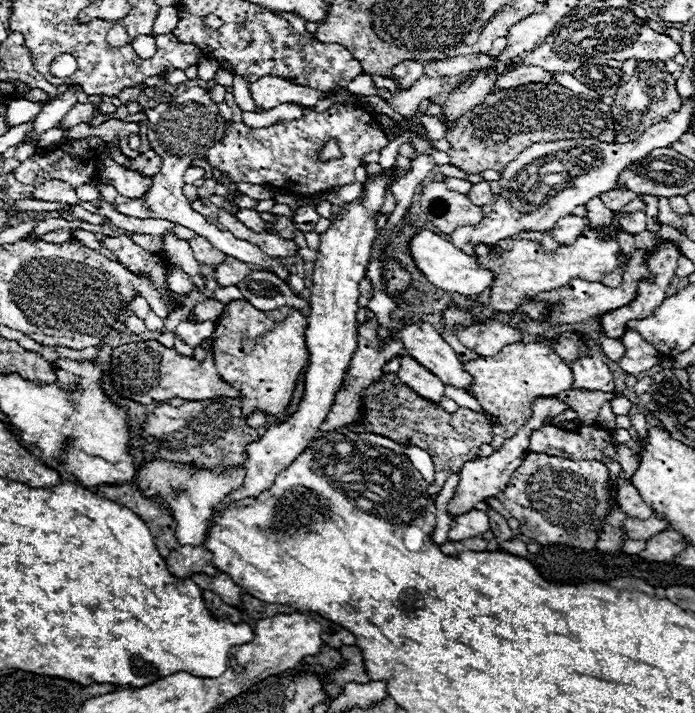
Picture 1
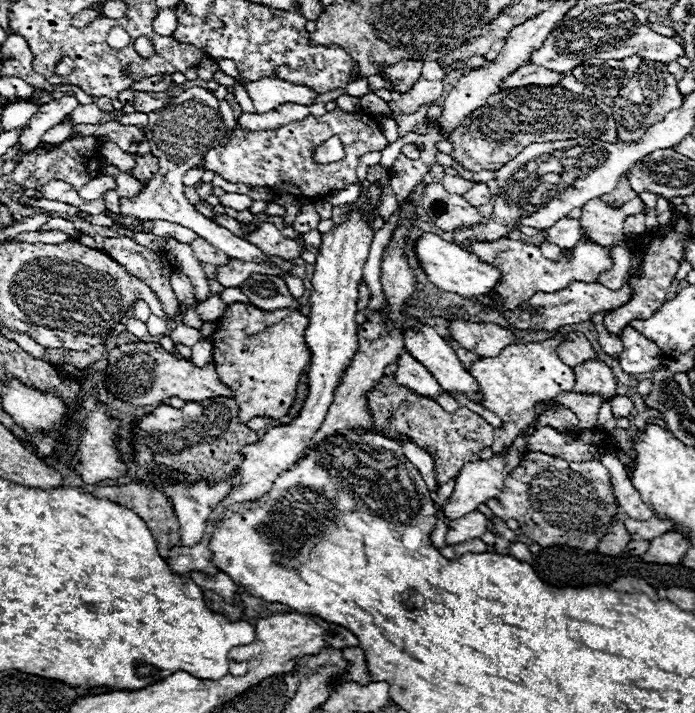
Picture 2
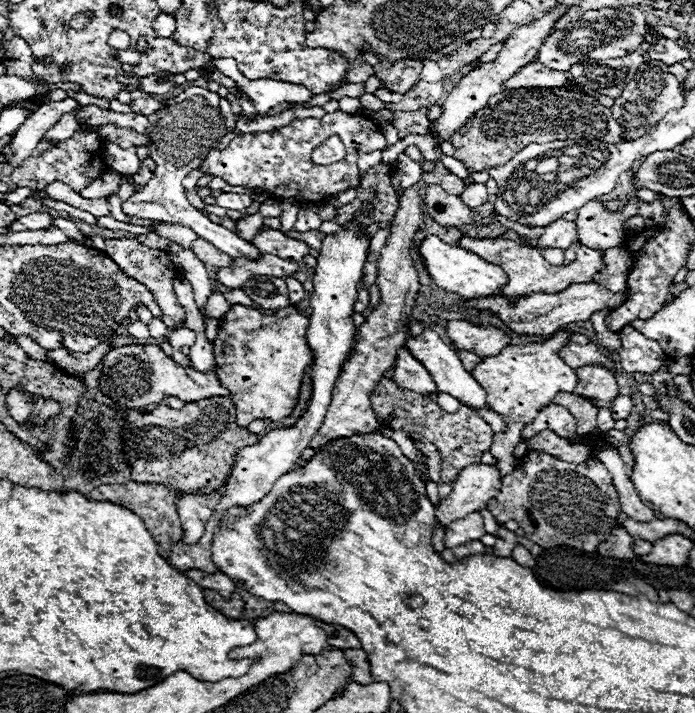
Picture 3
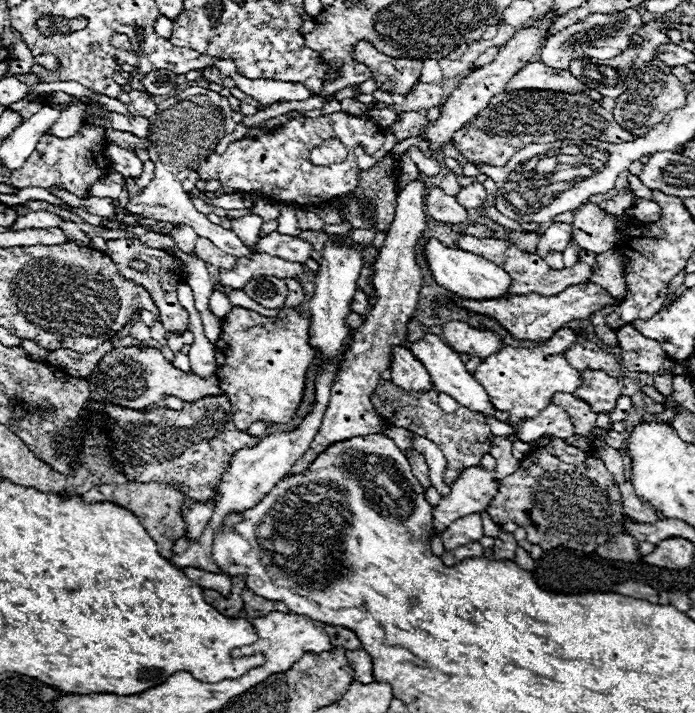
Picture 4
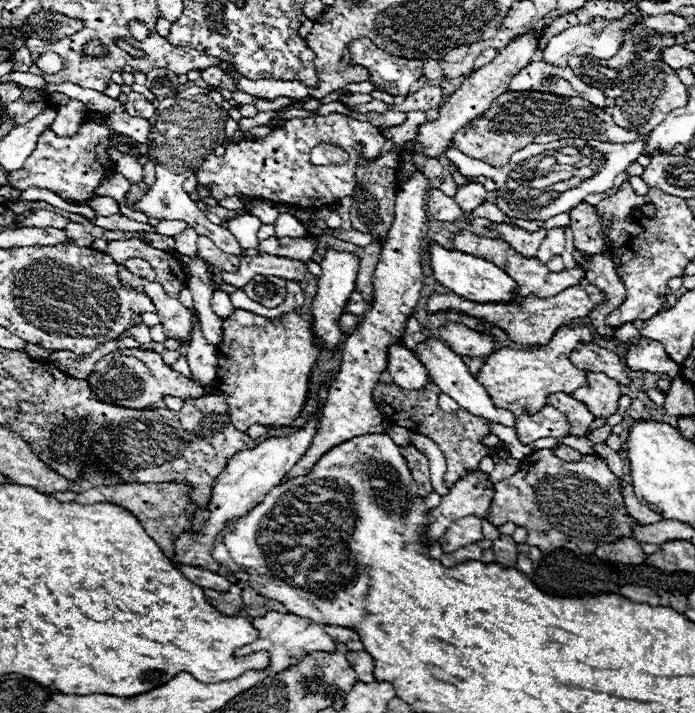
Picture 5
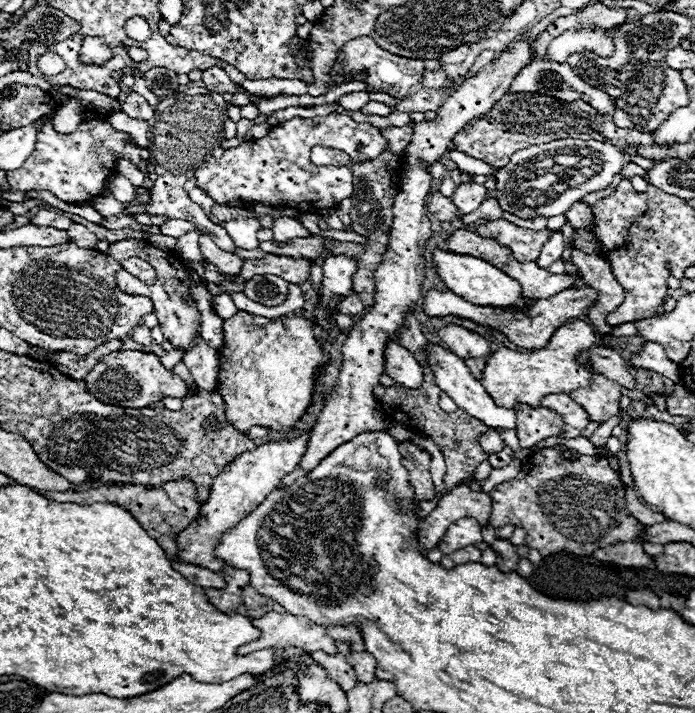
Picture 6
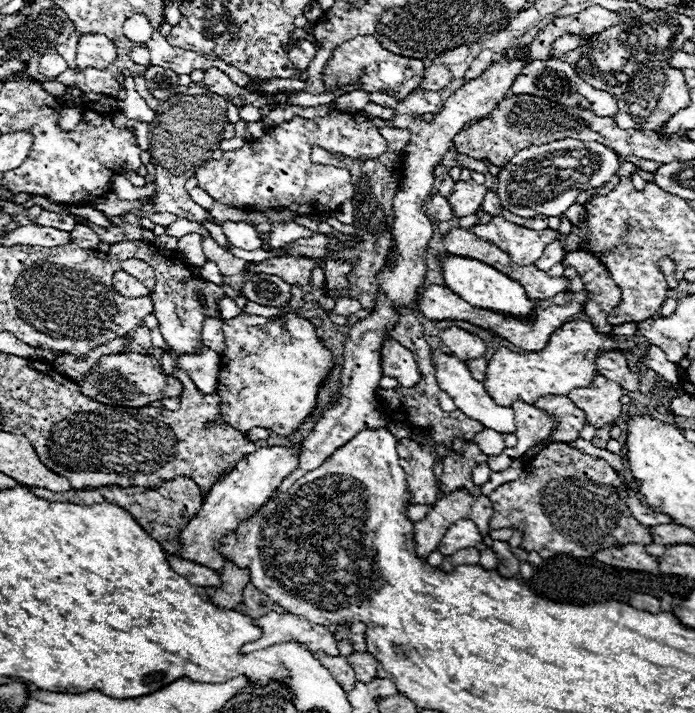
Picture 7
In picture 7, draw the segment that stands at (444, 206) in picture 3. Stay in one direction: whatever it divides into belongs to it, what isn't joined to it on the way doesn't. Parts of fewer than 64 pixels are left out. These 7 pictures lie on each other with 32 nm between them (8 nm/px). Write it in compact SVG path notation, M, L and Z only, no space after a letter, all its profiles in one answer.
M432 194L426 202L426 214L438 222L446 222L454 218L454 210L448 204L448 198L440 196L440 194Z

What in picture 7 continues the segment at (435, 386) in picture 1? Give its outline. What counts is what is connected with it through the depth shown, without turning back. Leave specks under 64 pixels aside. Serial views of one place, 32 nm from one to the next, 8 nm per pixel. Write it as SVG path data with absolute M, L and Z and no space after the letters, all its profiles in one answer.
M386 338L382 344L382 372L408 388L416 386L422 378L412 352L392 338Z

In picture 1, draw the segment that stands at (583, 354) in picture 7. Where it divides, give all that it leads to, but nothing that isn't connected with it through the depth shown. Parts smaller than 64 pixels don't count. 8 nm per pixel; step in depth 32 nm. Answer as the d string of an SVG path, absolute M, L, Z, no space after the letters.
M514 342L504 346L494 356L478 356L472 362L462 364L468 374L472 374L472 386L468 392L482 406L482 414L492 426L492 446L500 448L508 438L512 438L520 426L532 416L532 400L538 396L556 396L562 390L572 388L572 370L568 364L550 348L548 342Z

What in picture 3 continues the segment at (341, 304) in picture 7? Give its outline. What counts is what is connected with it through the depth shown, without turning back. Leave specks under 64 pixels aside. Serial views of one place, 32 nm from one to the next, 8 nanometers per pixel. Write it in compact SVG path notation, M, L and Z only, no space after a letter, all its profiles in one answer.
M360 286L358 298L356 298L356 304L354 304L356 312L362 312L362 314L368 312L368 304L370 304L370 294L368 294L368 290L364 286Z

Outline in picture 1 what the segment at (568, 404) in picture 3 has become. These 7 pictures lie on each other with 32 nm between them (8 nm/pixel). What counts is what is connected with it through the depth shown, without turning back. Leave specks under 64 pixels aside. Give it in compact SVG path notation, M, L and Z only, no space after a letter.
M572 388L572 390L564 390L558 396L572 406L572 410L578 414L578 418L584 426L590 426L596 422L600 408L606 402L618 398L620 392L614 390L614 394L604 394L600 390L576 390L576 388Z

